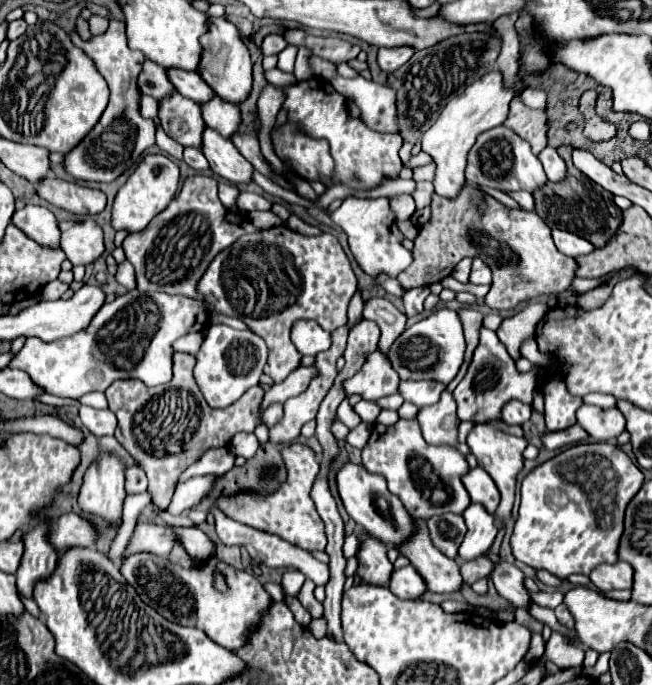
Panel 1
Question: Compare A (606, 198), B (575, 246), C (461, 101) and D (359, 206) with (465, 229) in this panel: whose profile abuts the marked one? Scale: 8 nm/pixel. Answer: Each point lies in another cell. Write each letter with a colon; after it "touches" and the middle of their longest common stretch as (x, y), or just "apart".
A: touches (542, 220)
B: touches (558, 248)
C: touches (450, 197)
D: touches (408, 266)

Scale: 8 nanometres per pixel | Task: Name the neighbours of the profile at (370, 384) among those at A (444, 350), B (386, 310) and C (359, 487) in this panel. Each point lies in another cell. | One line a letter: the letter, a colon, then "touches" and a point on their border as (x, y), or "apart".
A: touches (393, 368)
B: touches (381, 353)
C: apart

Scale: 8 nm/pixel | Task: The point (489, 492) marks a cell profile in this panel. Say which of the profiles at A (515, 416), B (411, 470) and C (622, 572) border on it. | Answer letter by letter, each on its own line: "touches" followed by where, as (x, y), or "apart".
A: apart
B: touches (464, 485)
C: apart

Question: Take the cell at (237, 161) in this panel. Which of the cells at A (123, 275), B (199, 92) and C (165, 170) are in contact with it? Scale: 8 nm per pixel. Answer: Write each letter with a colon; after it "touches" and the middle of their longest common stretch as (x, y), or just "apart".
A: apart
B: apart
C: apart

